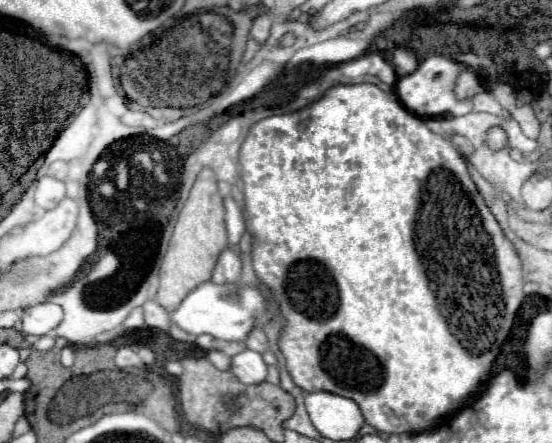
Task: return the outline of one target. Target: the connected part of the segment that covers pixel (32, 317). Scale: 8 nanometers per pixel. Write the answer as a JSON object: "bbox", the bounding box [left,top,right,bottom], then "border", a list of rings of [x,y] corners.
{"bbox":[22,303,62,335],"border":[[[38,303],[22,311],[22,331],[30,335],[48,335],[62,321],[62,307],[56,303]]]}

